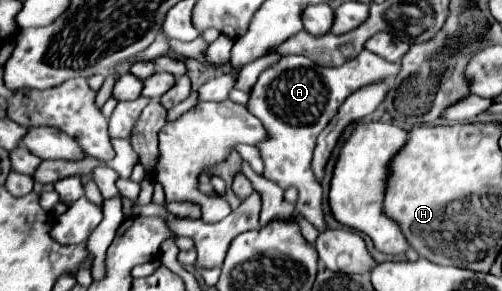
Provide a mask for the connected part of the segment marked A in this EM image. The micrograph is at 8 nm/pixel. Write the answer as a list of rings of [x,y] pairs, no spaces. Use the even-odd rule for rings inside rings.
[[[363,50],[355,60],[349,60],[341,68],[317,66],[305,56],[283,56],[279,64],[271,66],[259,76],[257,84],[251,90],[247,110],[263,120],[263,126],[267,132],[271,132],[271,140],[267,140],[267,144],[257,144],[265,162],[263,176],[283,184],[283,188],[297,186],[297,212],[301,212],[301,216],[305,216],[319,232],[327,230],[327,222],[323,214],[323,188],[317,184],[311,172],[311,158],[317,136],[329,124],[349,94],[363,86],[391,80],[399,74],[399,70],[399,64],[387,62],[367,50]]]

